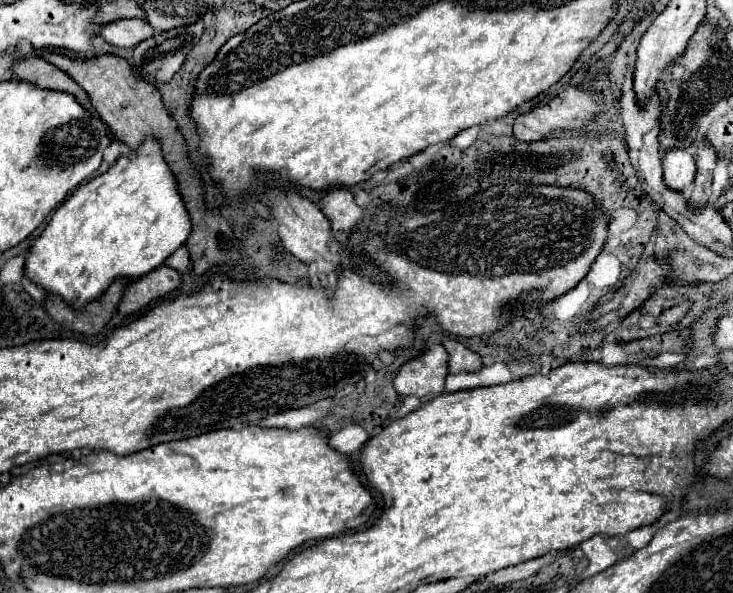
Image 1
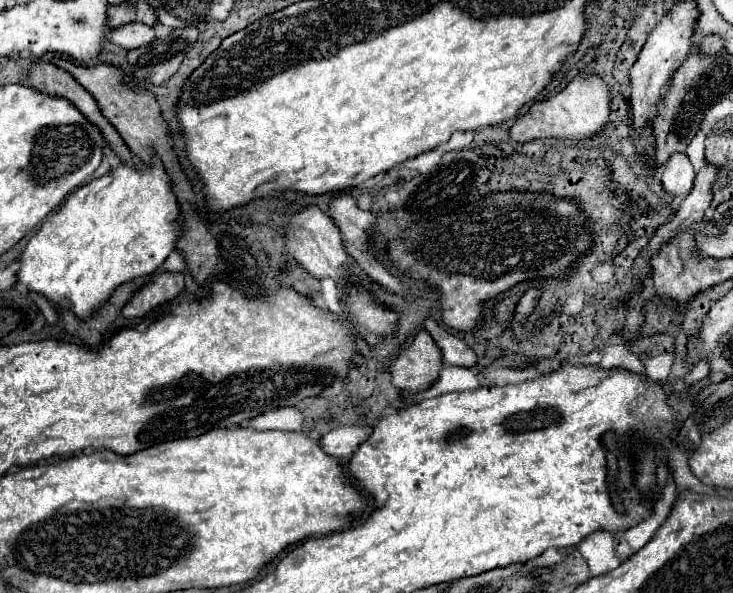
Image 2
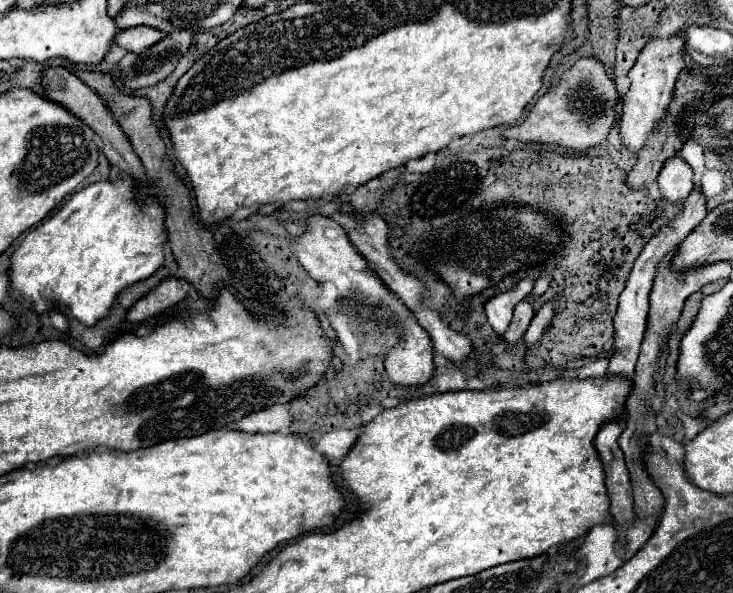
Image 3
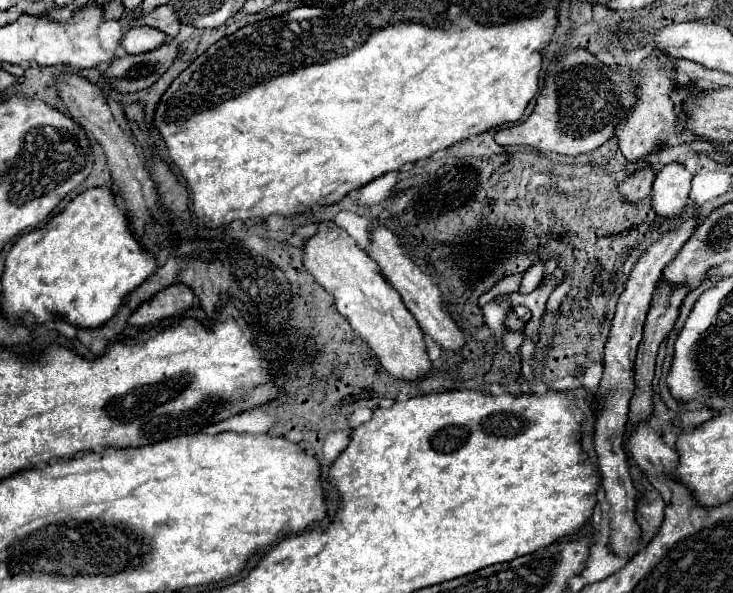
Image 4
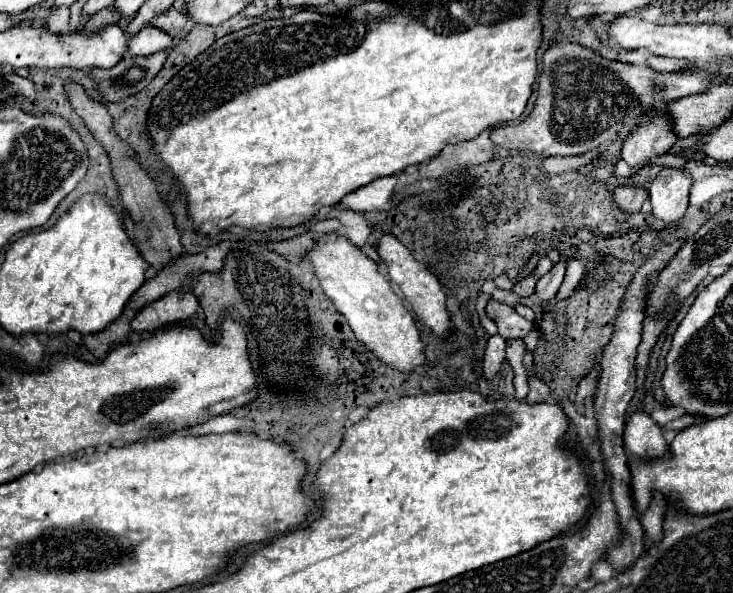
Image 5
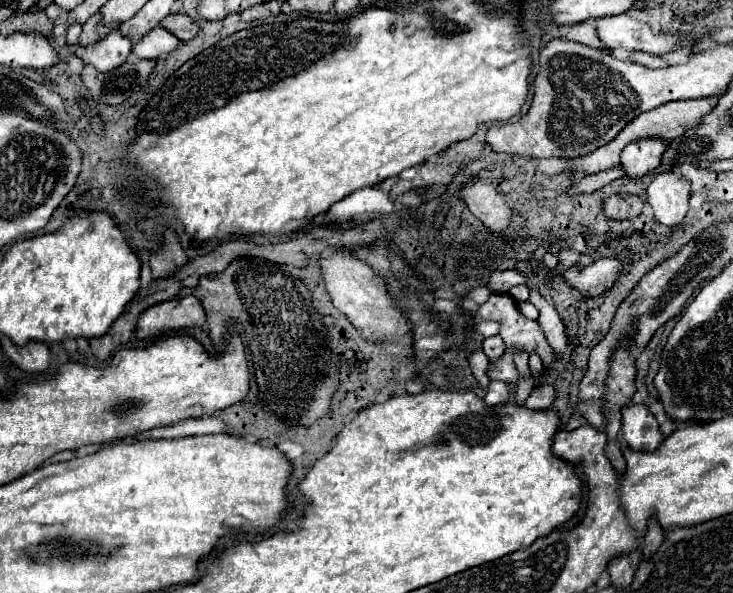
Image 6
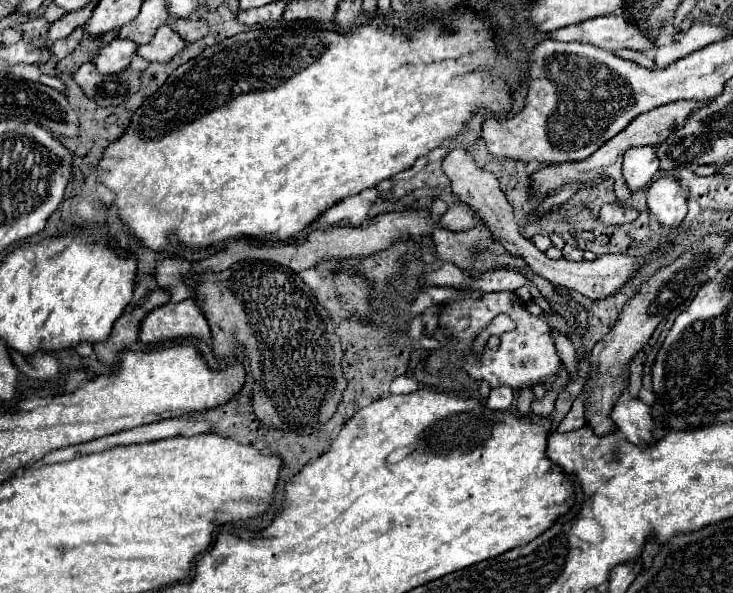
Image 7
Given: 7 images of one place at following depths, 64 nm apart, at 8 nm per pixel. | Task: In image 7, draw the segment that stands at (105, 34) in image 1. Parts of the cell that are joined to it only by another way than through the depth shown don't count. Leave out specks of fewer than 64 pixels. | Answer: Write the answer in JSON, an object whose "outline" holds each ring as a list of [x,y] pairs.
{"outline":[[[164,24],[158,28],[158,32],[154,34],[150,44],[138,46],[138,56],[146,58],[148,62],[170,62],[178,52],[182,52],[186,48],[186,40],[180,38],[180,34]]]}

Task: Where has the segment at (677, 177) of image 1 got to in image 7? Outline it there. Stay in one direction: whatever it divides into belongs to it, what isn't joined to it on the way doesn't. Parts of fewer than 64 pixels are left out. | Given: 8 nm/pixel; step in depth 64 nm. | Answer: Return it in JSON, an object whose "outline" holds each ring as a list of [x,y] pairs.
{"outline":[[[662,176],[648,188],[650,214],[668,228],[676,228],[686,216],[686,194],[676,178]]]}

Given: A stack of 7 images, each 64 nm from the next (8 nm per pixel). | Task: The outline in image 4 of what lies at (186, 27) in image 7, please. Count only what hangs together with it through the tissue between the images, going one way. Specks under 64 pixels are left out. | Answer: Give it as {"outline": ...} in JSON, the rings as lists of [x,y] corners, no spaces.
{"outline":[[[160,6],[152,14],[148,14],[148,16],[138,14],[136,20],[134,20],[134,26],[144,26],[144,24],[166,32],[168,38],[174,38],[180,32],[180,26],[182,26],[178,16],[176,16],[176,12],[172,10],[172,6]]]}

